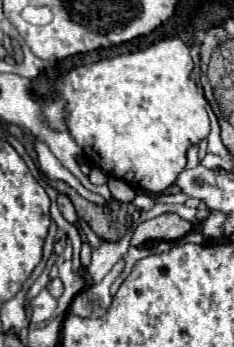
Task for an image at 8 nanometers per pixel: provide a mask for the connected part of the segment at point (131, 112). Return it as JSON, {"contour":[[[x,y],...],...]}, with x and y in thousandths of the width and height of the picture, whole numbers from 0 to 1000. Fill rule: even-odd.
{"contour":[[[769,110],[667,121],[615,144],[453,167],[376,190],[333,190],[239,225],[239,265],[282,288],[282,363],[325,415],[453,507],[530,519],[573,542],[701,553],[744,530],[795,478],[795,438],[897,386],[880,282],[846,265],[812,207],[829,179],[803,133]]]}

